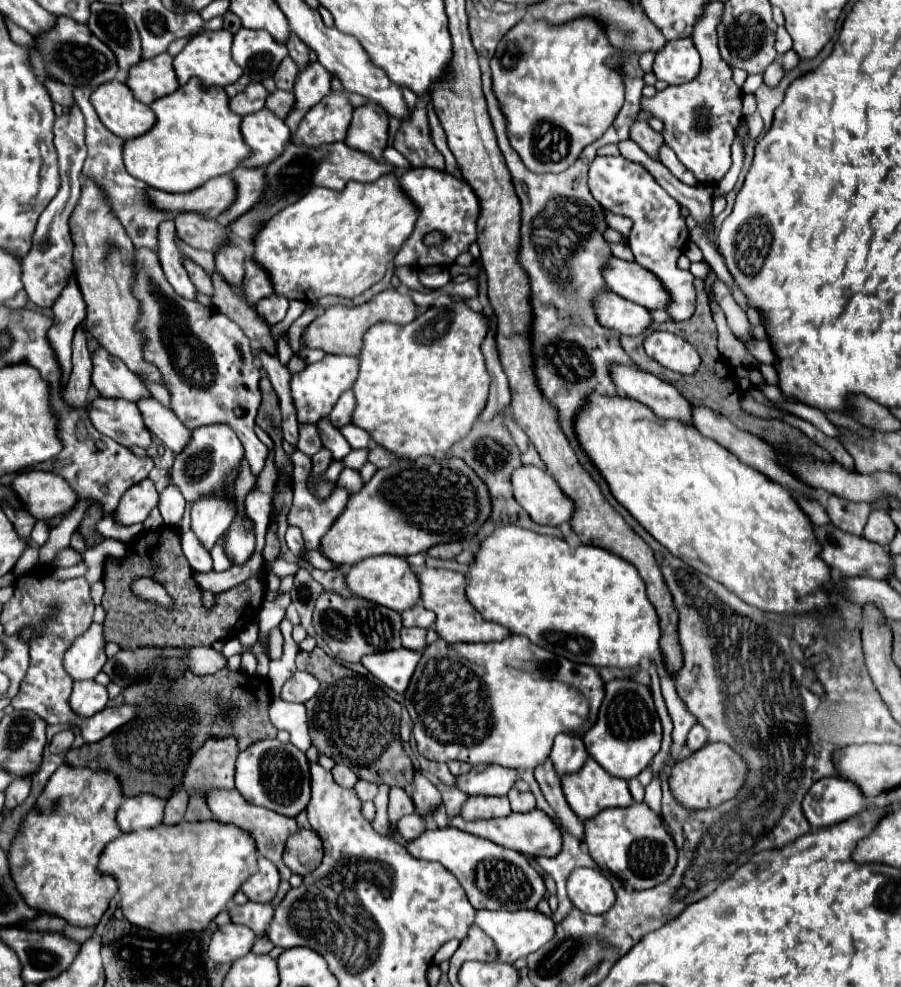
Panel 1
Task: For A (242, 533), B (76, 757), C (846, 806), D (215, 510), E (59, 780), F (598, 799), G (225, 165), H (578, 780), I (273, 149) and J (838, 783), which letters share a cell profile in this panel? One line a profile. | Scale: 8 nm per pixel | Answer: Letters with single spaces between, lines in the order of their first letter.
A
B
C J
D
E
F H
G
I

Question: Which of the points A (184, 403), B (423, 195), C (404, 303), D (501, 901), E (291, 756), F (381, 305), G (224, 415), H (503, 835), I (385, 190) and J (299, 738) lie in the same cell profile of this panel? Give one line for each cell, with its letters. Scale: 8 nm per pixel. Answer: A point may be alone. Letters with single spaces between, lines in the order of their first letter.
A G
B
C F
D
E
H
I
J

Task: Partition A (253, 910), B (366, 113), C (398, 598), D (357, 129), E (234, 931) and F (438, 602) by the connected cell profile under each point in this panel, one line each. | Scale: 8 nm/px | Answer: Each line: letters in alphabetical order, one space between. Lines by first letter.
A
B D
C
E
F

